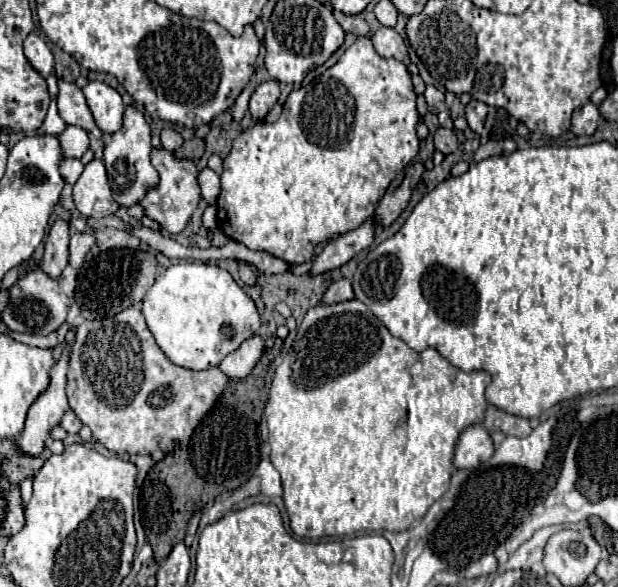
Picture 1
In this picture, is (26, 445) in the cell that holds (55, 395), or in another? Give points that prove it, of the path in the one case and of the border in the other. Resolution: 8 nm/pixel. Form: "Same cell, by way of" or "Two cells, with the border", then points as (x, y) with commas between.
Same cell, by way of (41, 419)

